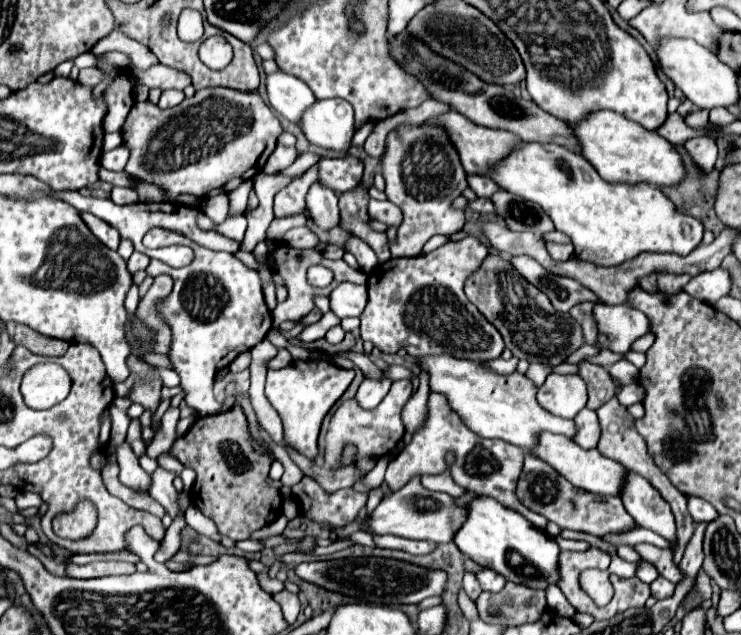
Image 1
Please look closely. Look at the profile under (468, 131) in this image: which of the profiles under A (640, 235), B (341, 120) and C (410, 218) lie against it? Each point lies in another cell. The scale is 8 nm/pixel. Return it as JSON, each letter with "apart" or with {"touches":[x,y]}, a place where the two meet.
{"A":{"touches":[504,157]},"B":"apart","C":{"touches":[452,144]}}

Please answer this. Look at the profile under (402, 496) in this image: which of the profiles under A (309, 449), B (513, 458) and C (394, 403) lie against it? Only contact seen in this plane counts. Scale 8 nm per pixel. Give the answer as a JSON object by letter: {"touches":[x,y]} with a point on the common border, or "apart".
{"A":"apart","B":{"touches":[406,483]},"C":"apart"}

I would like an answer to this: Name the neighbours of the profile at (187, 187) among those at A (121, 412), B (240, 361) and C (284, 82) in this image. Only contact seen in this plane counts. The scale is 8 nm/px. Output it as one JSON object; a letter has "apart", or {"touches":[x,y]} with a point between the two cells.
{"A":"apart","B":"apart","C":{"touches":[275,112]}}

